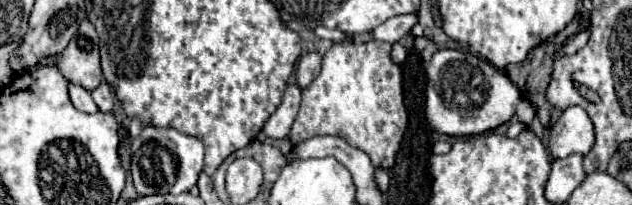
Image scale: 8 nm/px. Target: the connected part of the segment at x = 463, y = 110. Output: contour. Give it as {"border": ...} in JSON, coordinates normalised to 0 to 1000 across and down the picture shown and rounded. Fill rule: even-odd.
{"border":[[[701,239],[691,249],[676,327],[676,590],[695,649],[733,668],[758,659],[802,600],[824,493],[818,415],[774,298],[745,259]]]}

